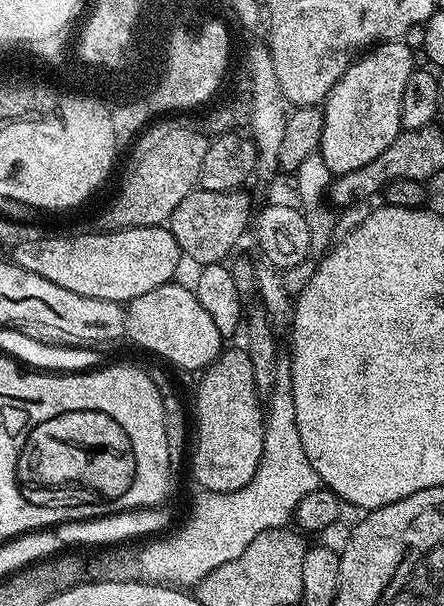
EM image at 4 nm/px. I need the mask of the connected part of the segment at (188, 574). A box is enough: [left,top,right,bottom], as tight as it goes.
[119,361,321,589]

